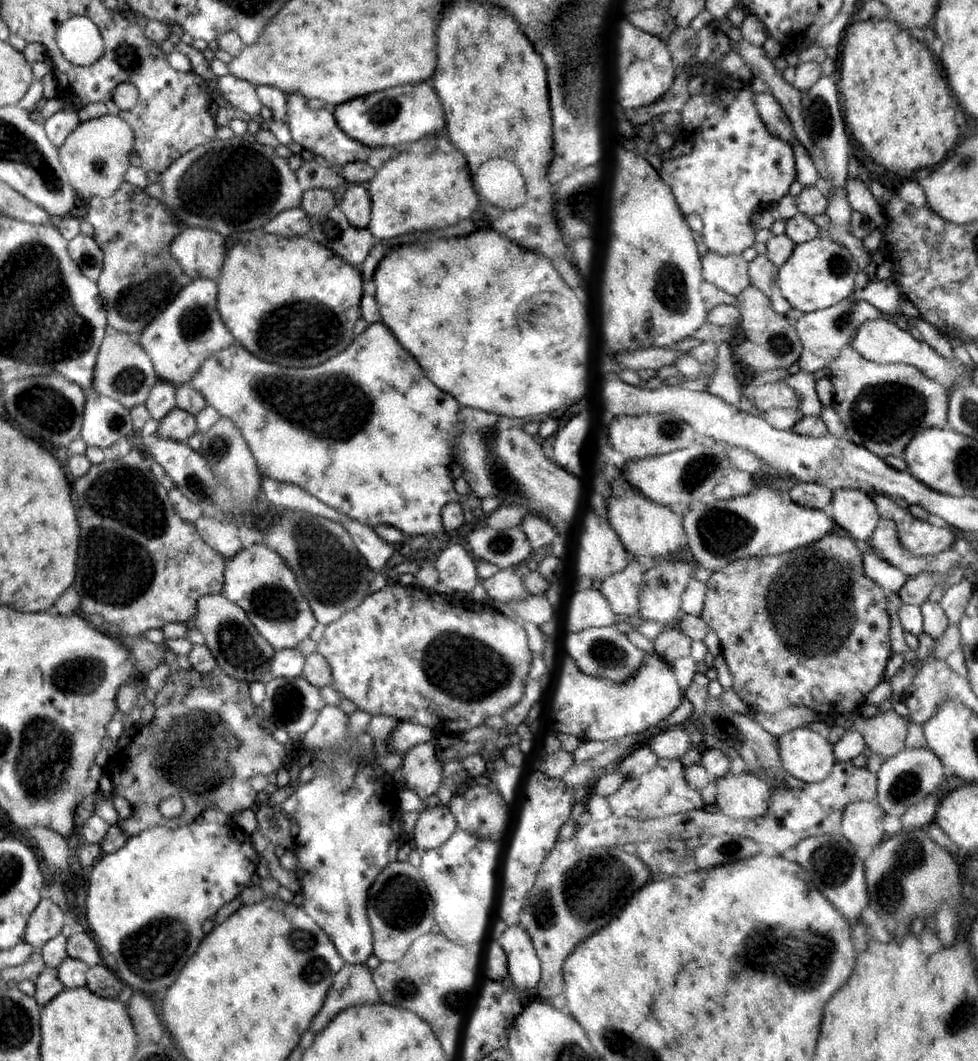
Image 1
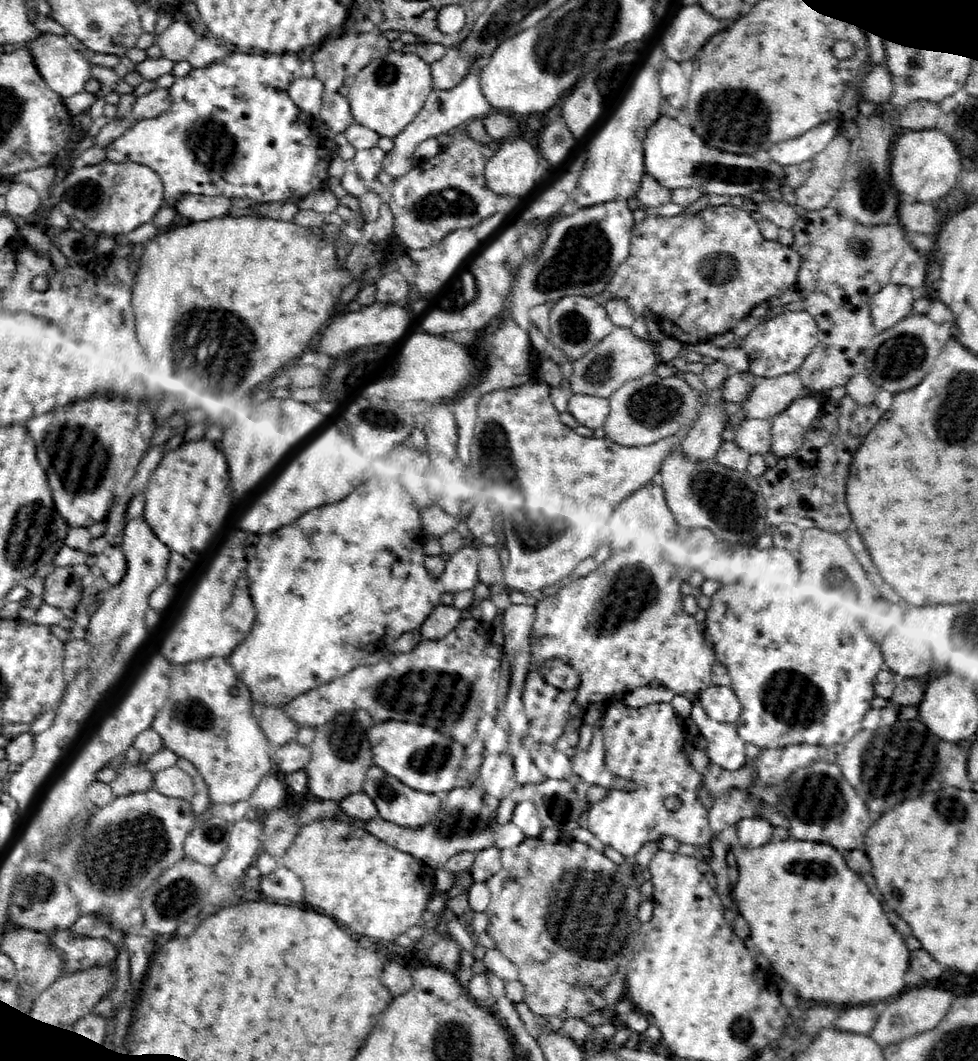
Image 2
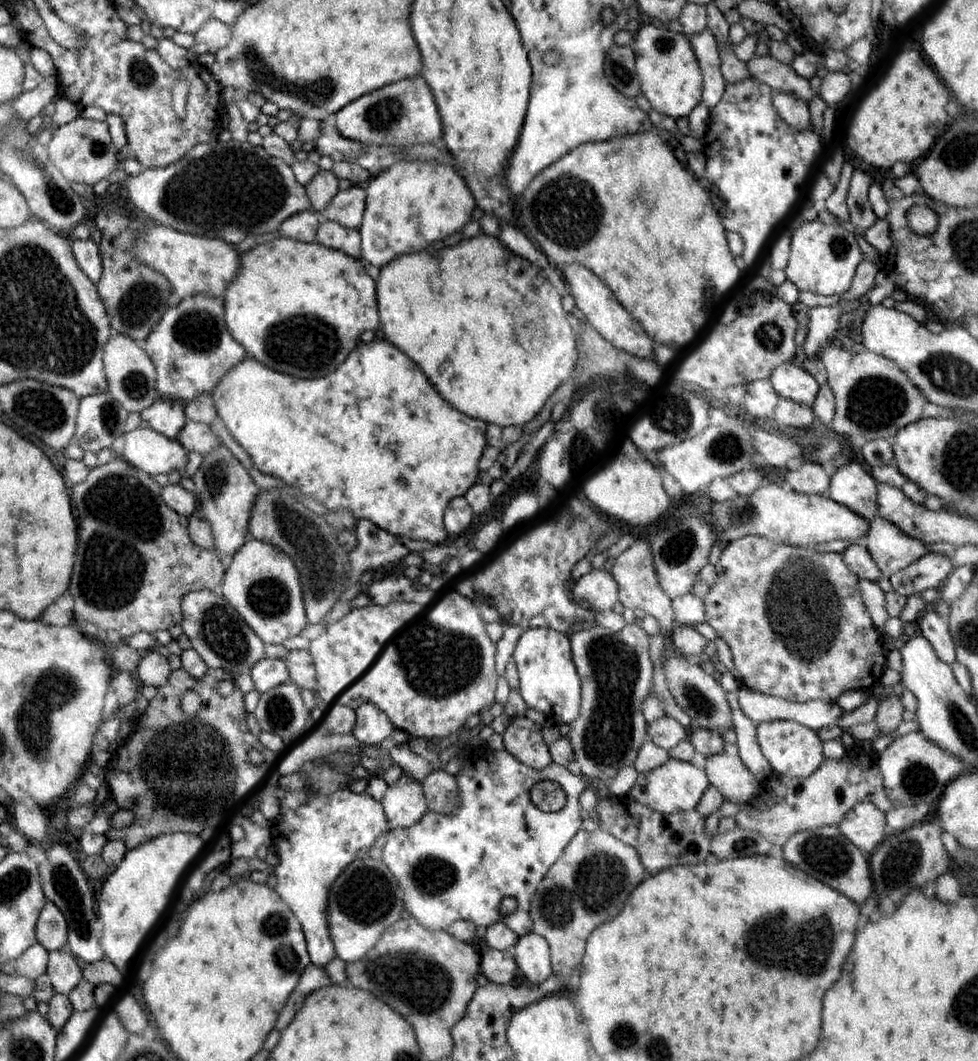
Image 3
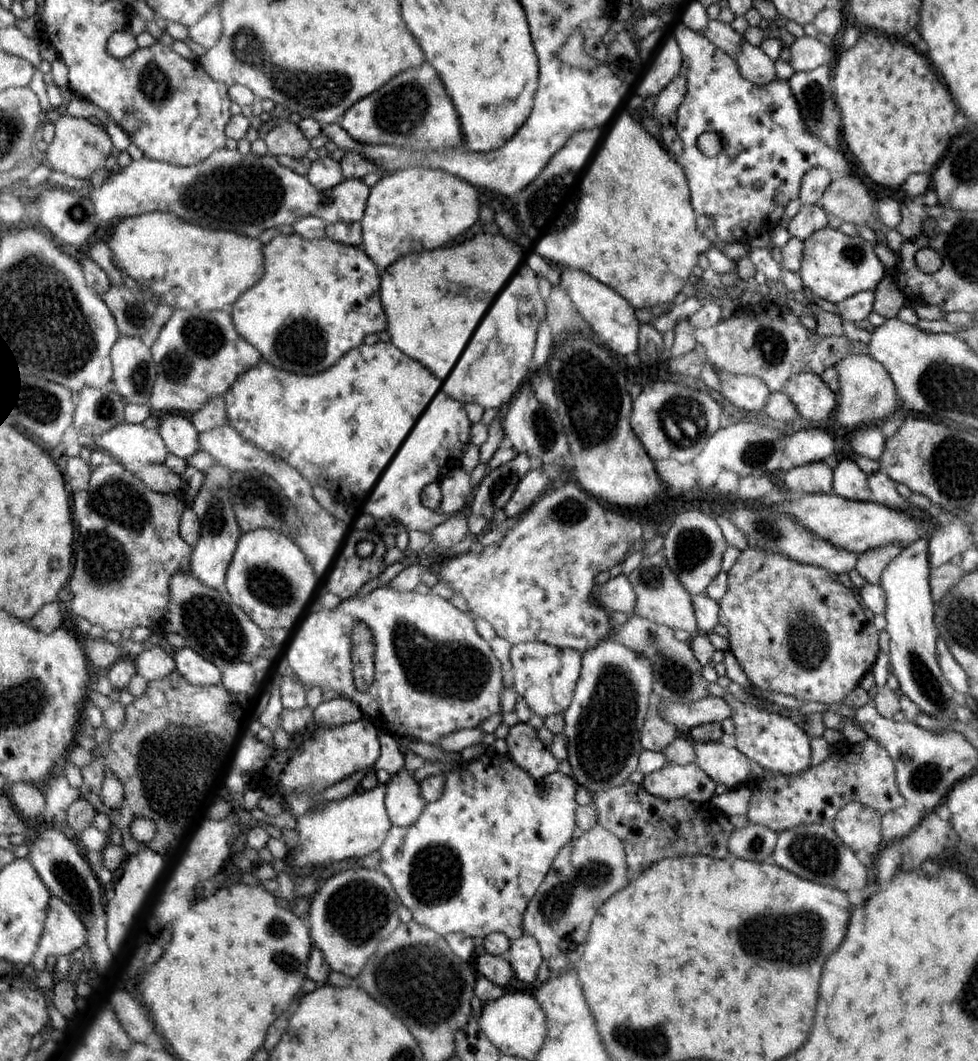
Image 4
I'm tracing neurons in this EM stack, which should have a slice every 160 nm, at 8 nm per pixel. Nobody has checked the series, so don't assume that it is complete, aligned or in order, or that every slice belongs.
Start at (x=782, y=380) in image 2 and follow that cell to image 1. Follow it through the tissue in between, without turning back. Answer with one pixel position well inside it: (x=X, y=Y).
(x=743, y=797)

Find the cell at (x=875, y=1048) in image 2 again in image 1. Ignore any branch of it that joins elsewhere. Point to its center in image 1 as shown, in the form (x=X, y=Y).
(x=84, y=1038)

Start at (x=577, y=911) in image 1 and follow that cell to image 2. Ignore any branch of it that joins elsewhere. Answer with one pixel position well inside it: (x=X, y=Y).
(x=828, y=568)

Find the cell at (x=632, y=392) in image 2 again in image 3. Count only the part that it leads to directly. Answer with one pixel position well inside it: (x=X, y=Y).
(x=696, y=692)

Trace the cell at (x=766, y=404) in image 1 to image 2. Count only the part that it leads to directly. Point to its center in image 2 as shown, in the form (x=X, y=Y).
(x=513, y=172)

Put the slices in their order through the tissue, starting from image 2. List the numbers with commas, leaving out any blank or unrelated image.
2, 4, 3, 1

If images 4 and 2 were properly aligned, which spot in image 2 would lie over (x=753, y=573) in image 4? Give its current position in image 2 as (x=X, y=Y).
(x=616, y=287)

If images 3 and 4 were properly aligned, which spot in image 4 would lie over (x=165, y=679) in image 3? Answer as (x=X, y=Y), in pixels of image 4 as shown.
(x=165, y=677)

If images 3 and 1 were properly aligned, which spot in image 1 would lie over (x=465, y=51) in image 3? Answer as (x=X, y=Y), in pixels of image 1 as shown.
(x=479, y=50)

